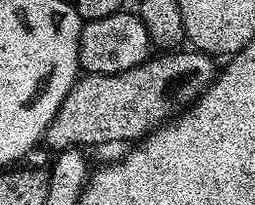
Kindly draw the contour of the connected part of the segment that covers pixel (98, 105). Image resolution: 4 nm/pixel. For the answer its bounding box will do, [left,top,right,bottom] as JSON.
[43,48,218,152]

